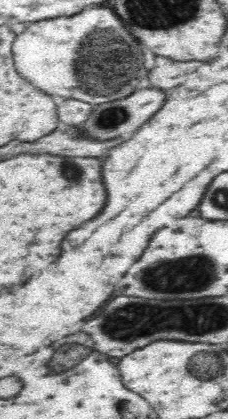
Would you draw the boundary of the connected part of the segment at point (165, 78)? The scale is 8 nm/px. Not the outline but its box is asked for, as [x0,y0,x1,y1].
[149,57,203,89]

